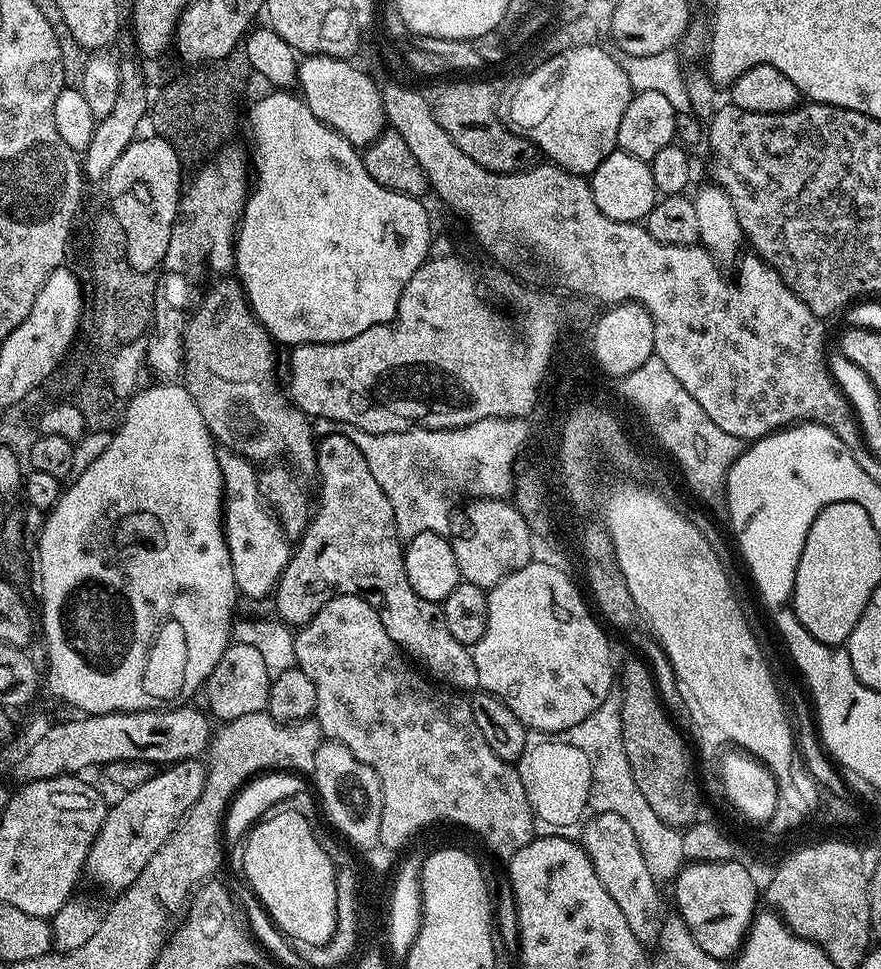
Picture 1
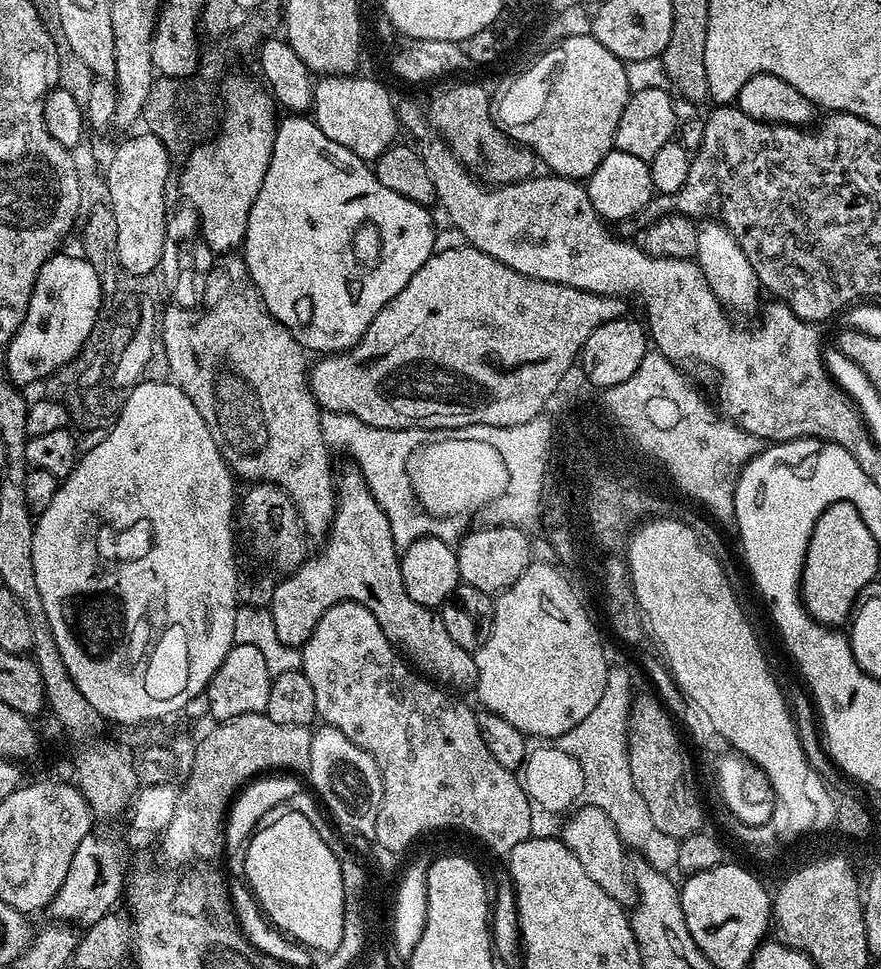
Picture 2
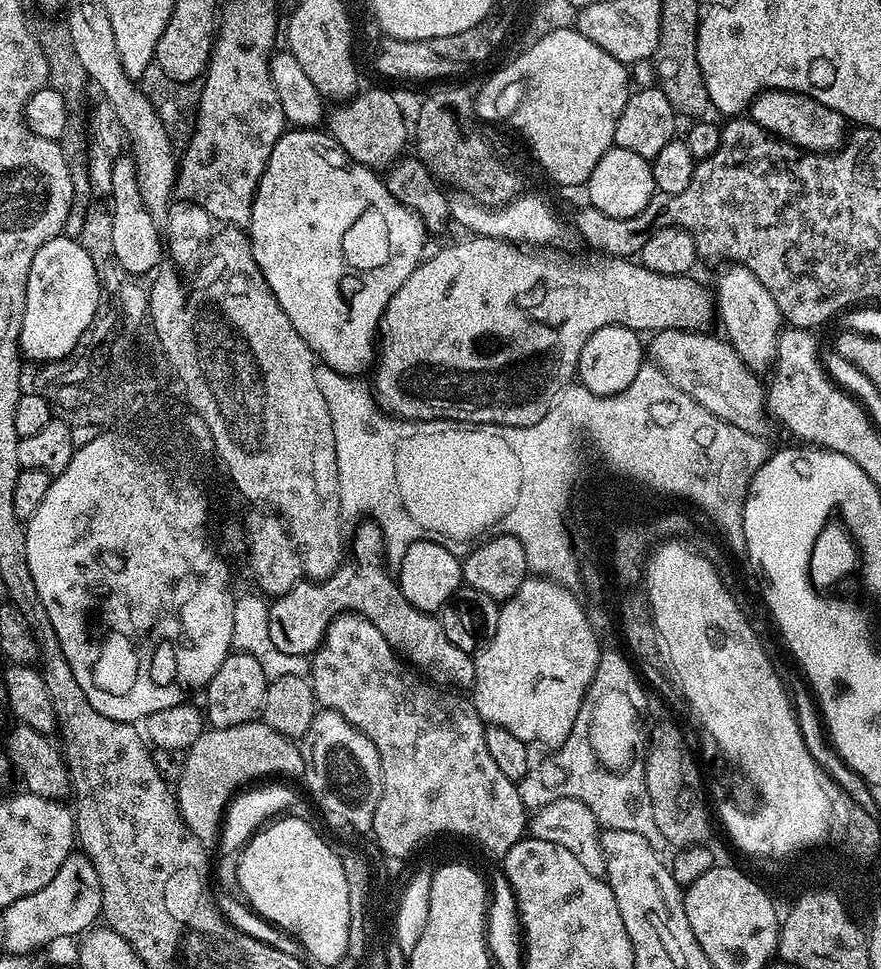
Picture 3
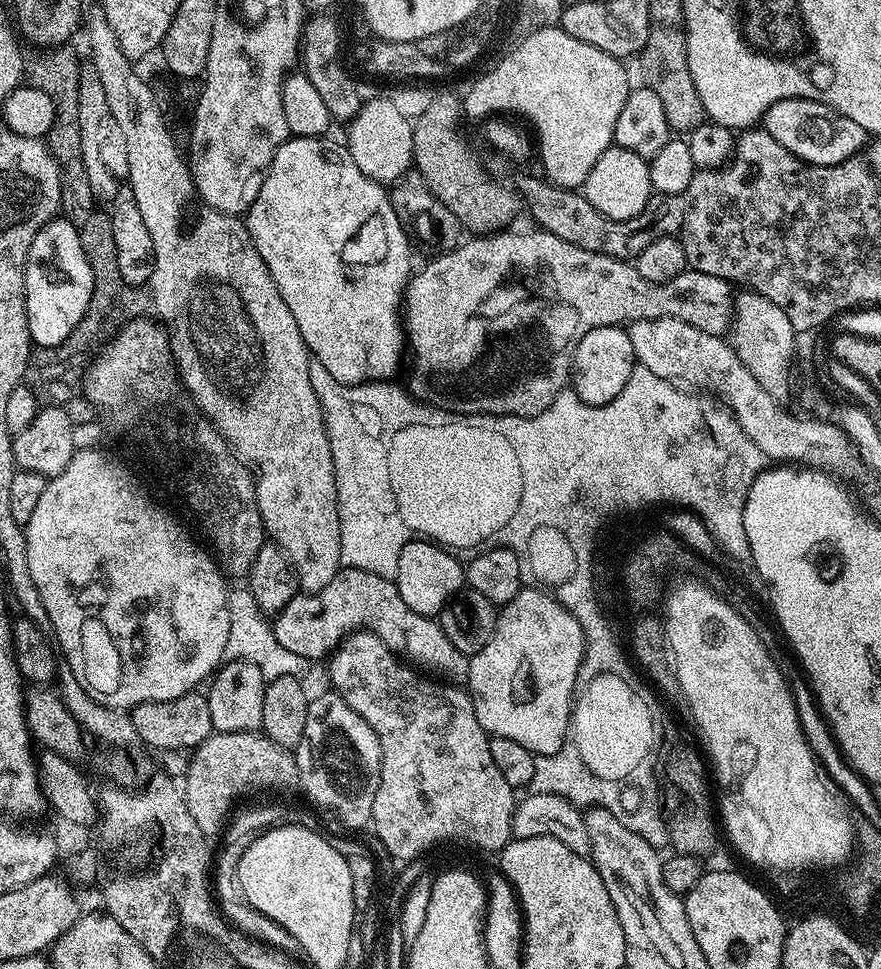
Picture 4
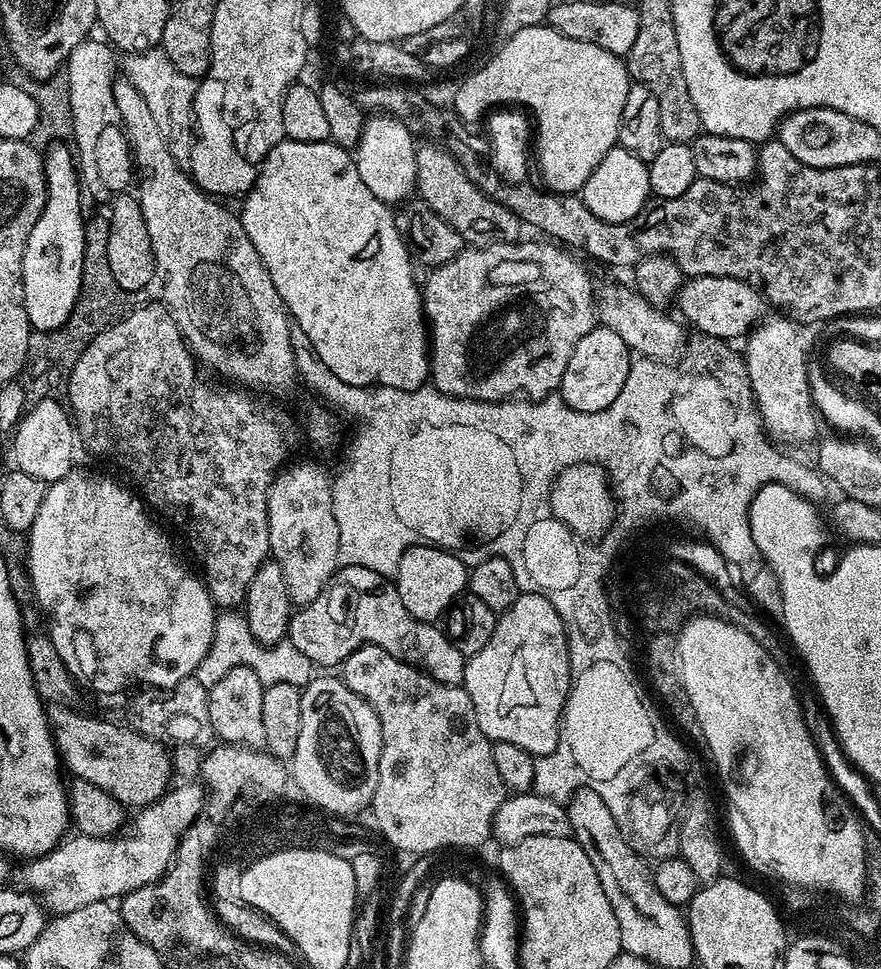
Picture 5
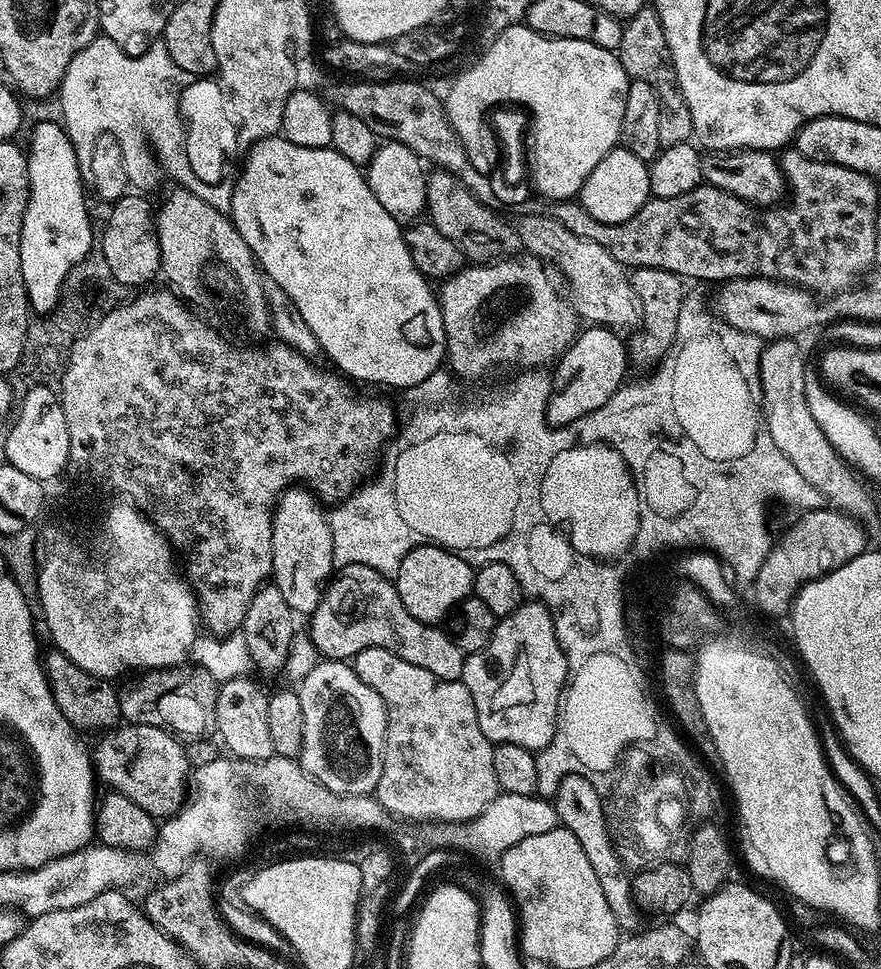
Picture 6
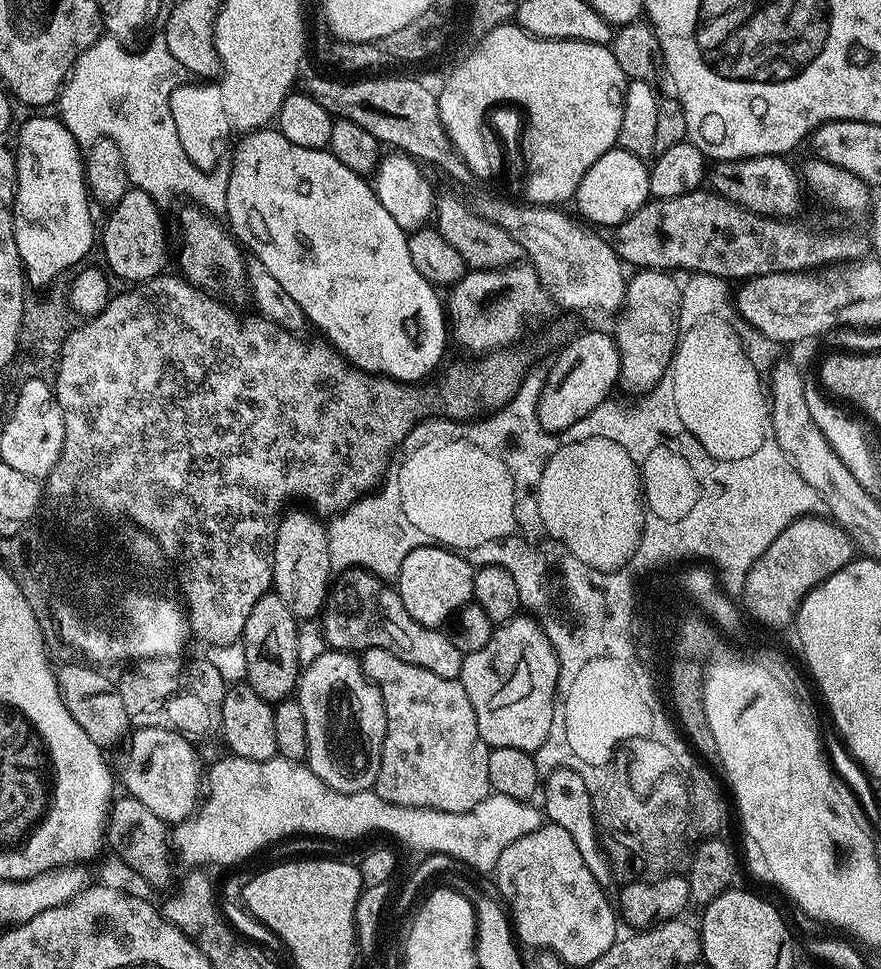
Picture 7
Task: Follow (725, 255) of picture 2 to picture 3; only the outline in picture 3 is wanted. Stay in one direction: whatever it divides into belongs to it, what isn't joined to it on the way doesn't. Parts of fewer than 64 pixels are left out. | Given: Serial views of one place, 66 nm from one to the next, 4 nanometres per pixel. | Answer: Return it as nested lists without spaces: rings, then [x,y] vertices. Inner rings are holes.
[[[737,264],[729,265],[714,286],[714,304],[731,347],[742,358],[748,369],[763,372],[776,359],[776,348],[784,319],[774,298],[750,270]]]

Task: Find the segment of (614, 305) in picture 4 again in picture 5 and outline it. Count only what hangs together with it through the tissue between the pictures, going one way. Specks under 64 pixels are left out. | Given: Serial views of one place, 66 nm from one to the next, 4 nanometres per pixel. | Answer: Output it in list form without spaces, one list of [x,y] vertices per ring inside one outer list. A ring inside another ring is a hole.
[[[524,238],[515,244],[495,244],[485,248],[468,246],[458,254],[458,258],[427,273],[428,281],[425,284],[423,281],[422,284],[422,299],[426,323],[430,329],[430,384],[436,391],[463,400],[498,401],[519,396],[530,400],[541,400],[544,396],[553,395],[559,389],[562,374],[566,374],[566,362],[570,362],[570,354],[574,354],[578,342],[582,342],[582,338],[586,338],[586,334],[590,334],[590,330],[597,327],[598,296],[595,291],[592,293],[592,280],[584,269],[583,259],[575,260],[572,257],[575,255],[567,247],[540,240]],[[694,276],[685,279],[680,291],[676,293],[675,303],[680,304],[681,314],[679,313],[679,315],[689,325],[692,323],[696,327],[697,333],[725,342],[736,342],[739,336],[739,340],[747,337],[766,316],[765,298],[757,292],[754,286],[750,286],[738,278]]]

